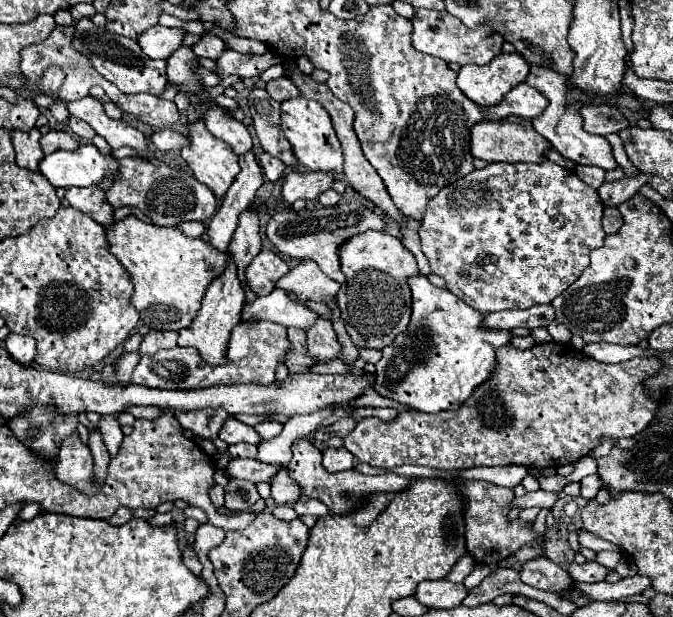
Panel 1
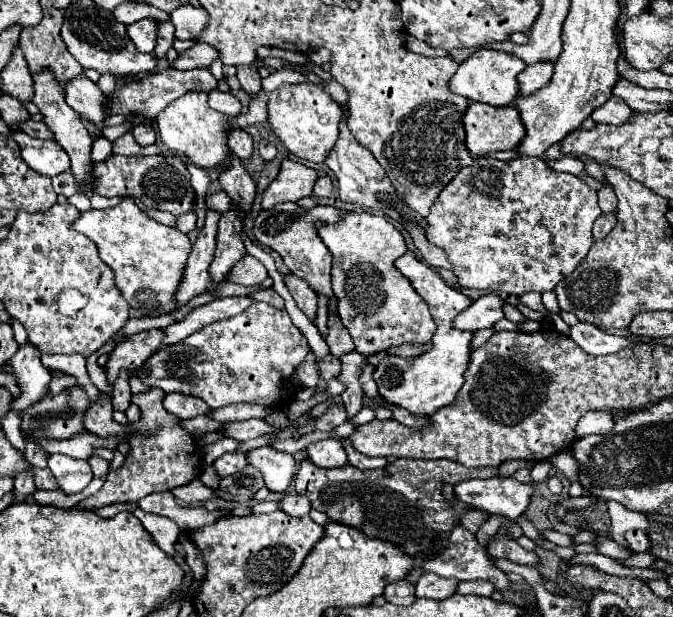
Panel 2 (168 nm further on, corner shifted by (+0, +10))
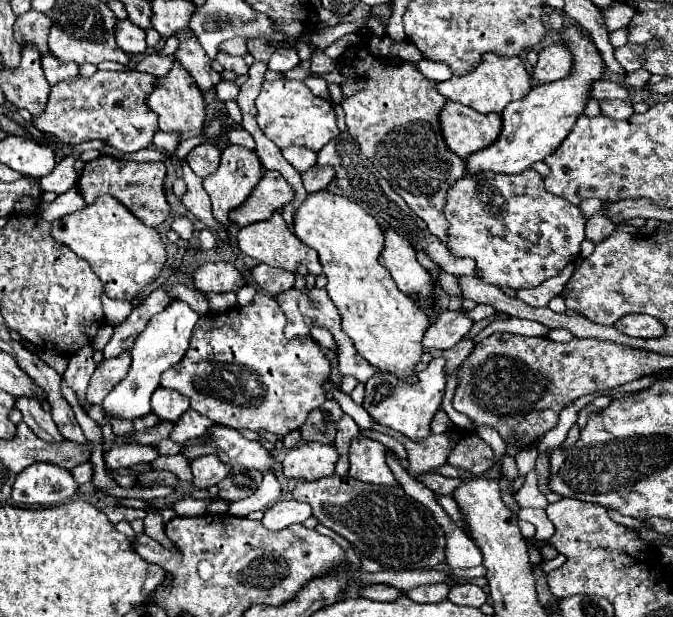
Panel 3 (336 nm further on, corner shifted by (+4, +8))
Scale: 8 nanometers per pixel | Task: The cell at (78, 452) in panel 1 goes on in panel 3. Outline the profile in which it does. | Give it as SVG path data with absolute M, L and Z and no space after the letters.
M36 462L18 474L12 486L12 500L26 506L46 506L68 500L76 492L78 484L72 478L72 472L62 466Z

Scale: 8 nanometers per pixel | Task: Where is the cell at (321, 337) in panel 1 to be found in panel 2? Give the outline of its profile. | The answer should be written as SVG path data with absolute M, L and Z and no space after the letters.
M286 274L286 276L284 276L284 284L286 284L286 288L290 290L292 298L296 300L298 308L300 308L310 320L316 320L316 294L314 294L314 290L312 290L302 278L298 278L298 276L294 276L294 274Z

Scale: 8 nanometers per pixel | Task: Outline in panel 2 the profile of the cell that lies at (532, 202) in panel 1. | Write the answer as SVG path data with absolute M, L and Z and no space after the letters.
M484 156L474 158L474 164L462 168L460 174L440 192L426 218L430 224L426 238L448 254L460 286L500 290L518 296L524 292L554 290L556 284L564 280L588 254L588 248L594 242L592 224L600 214L598 196L582 178L552 172L544 160L514 158L502 162Z

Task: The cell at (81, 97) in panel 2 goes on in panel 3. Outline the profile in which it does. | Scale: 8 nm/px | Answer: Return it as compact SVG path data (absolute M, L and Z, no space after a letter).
M44 54L44 56L42 56L42 68L44 68L44 74L46 74L50 86L56 86L56 82L62 82L62 80L80 76L80 66L78 66L78 64L60 62L60 60L58 60L56 56L52 56L52 54Z

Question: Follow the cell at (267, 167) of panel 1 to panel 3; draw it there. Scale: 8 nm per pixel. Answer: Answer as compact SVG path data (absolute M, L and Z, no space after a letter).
M240 128L240 130L230 130L230 140L232 140L232 144L240 144L240 146L246 146L246 148L250 148L250 150L254 150L256 148L256 142L254 142L254 138L252 138L252 134L248 132L248 130L244 130L244 128Z

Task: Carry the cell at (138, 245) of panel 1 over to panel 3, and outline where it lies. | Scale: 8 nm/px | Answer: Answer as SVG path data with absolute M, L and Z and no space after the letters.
M100 196L84 210L54 220L52 236L90 262L90 268L104 284L106 296L112 300L134 302L140 298L150 286L156 286L156 280L168 260L166 244L162 242L160 232L144 226L144 222L138 222L138 218L112 196Z

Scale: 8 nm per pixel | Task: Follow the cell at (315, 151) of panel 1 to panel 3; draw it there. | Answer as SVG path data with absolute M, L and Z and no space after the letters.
M276 80L276 82L264 82L258 98L256 98L256 122L260 130L278 146L304 146L310 150L324 148L336 134L340 134L336 126L336 112L332 104L316 94L310 92L310 88L304 86L304 82L296 80Z

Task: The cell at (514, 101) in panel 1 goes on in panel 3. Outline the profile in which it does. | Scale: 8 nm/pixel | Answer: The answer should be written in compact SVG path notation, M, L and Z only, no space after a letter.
M552 44L540 50L538 62L532 68L532 78L538 82L552 82L568 76L572 68L572 54L562 44Z

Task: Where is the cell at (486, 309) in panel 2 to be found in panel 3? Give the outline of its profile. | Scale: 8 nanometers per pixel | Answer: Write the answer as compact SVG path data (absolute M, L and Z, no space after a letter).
M444 310L438 316L438 322L432 324L426 334L424 334L424 348L436 348L436 350L446 350L458 344L472 328L474 320L466 316L466 310Z

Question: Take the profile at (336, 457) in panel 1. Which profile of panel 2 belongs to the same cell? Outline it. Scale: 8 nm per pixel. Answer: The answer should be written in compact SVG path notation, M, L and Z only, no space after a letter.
M326 438L320 442L312 442L306 448L308 460L320 468L340 468L346 466L346 452L338 440Z

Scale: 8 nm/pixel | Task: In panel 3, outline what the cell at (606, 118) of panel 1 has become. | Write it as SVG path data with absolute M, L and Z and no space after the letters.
M604 100L604 102L600 102L600 110L604 116L608 116L612 120L624 120L624 118L630 118L630 114L632 114L632 102Z

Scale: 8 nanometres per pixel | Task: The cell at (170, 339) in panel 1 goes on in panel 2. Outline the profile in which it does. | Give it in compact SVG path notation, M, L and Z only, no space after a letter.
M158 328L144 330L144 332L130 336L130 338L124 338L114 348L108 362L104 364L108 384L112 386L122 370L140 368L140 364L144 364L144 360L148 360L148 356L152 356L152 352L156 352L156 344L160 344L160 330Z

